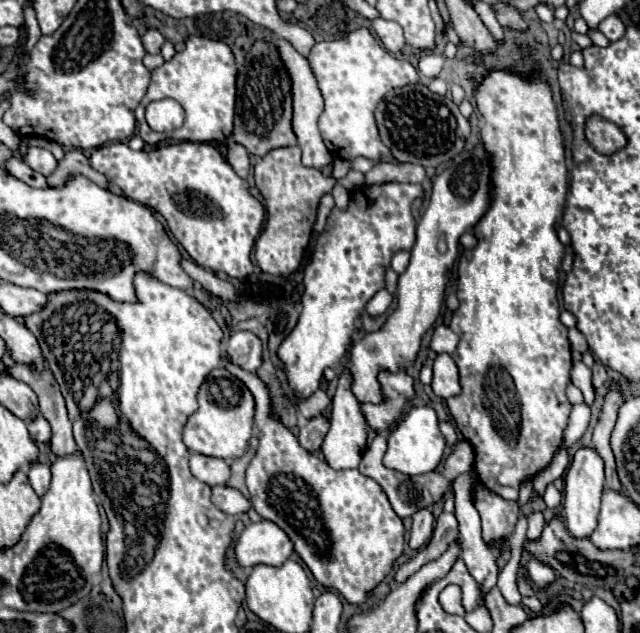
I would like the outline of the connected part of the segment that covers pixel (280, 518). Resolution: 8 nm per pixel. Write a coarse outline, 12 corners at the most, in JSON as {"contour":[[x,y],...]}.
{"contour":[[256,400],[252,508],[324,588],[366,604],[402,554],[372,478],[334,470]]}

